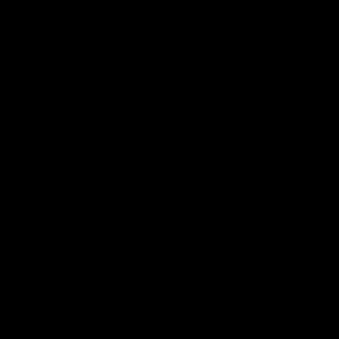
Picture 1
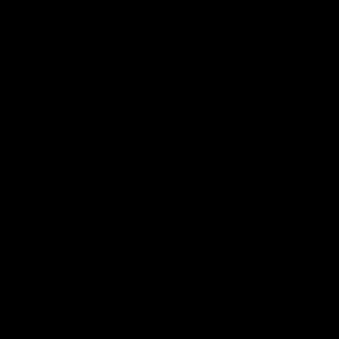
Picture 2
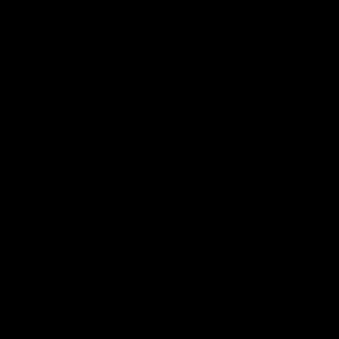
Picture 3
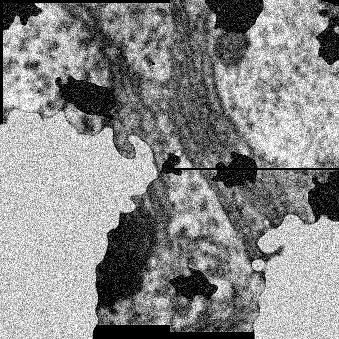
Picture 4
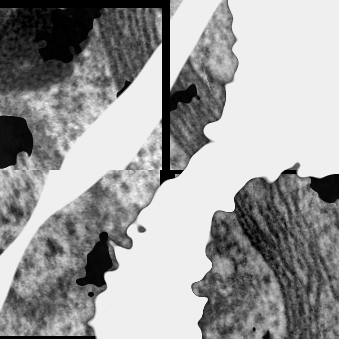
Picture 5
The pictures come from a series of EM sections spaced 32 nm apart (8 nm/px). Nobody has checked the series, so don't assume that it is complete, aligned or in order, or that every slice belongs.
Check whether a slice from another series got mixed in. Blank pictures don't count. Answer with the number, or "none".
none

